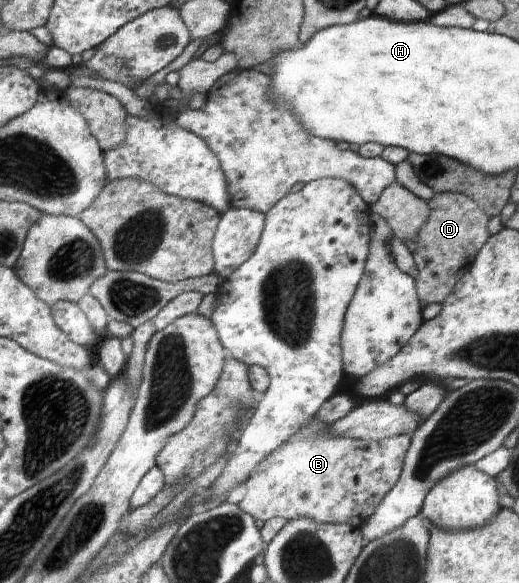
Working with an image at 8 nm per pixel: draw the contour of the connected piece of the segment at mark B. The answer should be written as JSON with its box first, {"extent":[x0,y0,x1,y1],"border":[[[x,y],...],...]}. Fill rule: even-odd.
{"extent":[237,417,412,529],"border":[[[315,417],[309,426],[301,428],[295,436],[260,461],[252,475],[244,481],[245,496],[237,505],[265,522],[277,516],[287,521],[306,517],[320,524],[349,524],[361,529],[400,479],[412,436],[411,433],[403,433],[379,441],[336,438],[328,433],[328,425],[317,422]]]}

